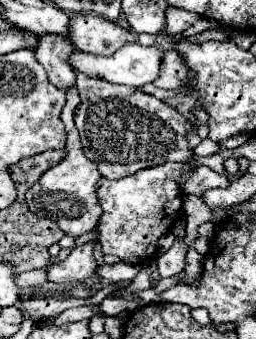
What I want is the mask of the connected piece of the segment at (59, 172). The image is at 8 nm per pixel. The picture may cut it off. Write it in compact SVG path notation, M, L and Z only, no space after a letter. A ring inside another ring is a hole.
M71 86L69 92L67 92L67 102L63 106L63 112L61 112L61 120L65 124L65 132L67 132L67 154L65 158L49 168L25 194L25 200L27 200L27 206L33 214L41 216L41 218L51 218L53 222L59 224L59 228L69 234L69 236L81 236L89 230L93 230L99 222L99 216L101 216L101 206L99 206L99 200L97 200L97 182L101 178L97 166L85 158L83 150L81 150L81 142L79 142L79 134L77 134L77 128L75 128L75 122L73 122L73 116L75 116L75 108L81 104L81 98L77 94L77 88Z

